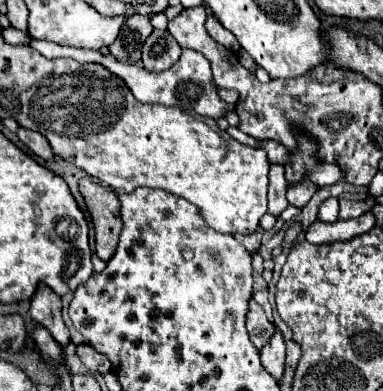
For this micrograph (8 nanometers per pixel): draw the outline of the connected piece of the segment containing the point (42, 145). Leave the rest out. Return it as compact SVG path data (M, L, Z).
M20 127L20 129L16 131L16 135L18 135L18 139L20 139L34 155L38 155L38 157L42 157L42 159L46 159L46 161L50 161L50 159L54 157L50 143L48 143L40 133Z

